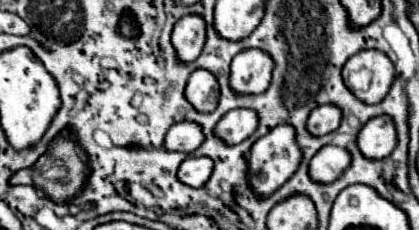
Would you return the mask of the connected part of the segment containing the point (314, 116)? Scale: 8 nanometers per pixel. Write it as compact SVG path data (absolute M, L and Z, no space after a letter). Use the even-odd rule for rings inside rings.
M329 104L317 106L307 120L307 128L315 136L333 132L339 124L341 124L341 110L337 110L337 106L329 106Z

